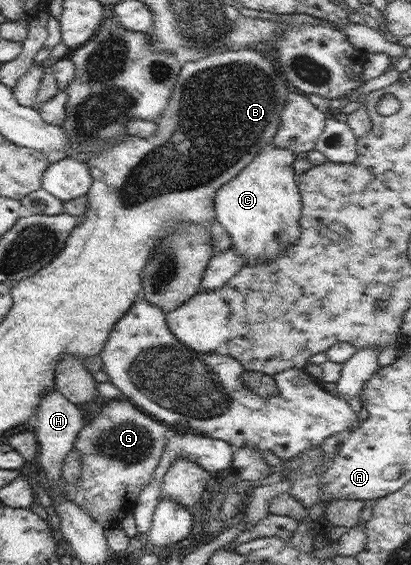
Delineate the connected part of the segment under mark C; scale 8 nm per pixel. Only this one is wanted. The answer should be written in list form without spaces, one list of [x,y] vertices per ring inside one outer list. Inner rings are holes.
[[[271,145],[263,148],[255,155],[254,160],[242,169],[242,172],[221,186],[215,194],[215,216],[226,232],[231,236],[231,241],[236,252],[245,258],[245,262],[250,260],[260,260],[262,263],[273,260],[277,256],[286,253],[287,250],[298,242],[300,238],[300,214],[303,207],[301,194],[295,181],[293,171],[294,161],[299,158],[287,148],[278,148]]]

